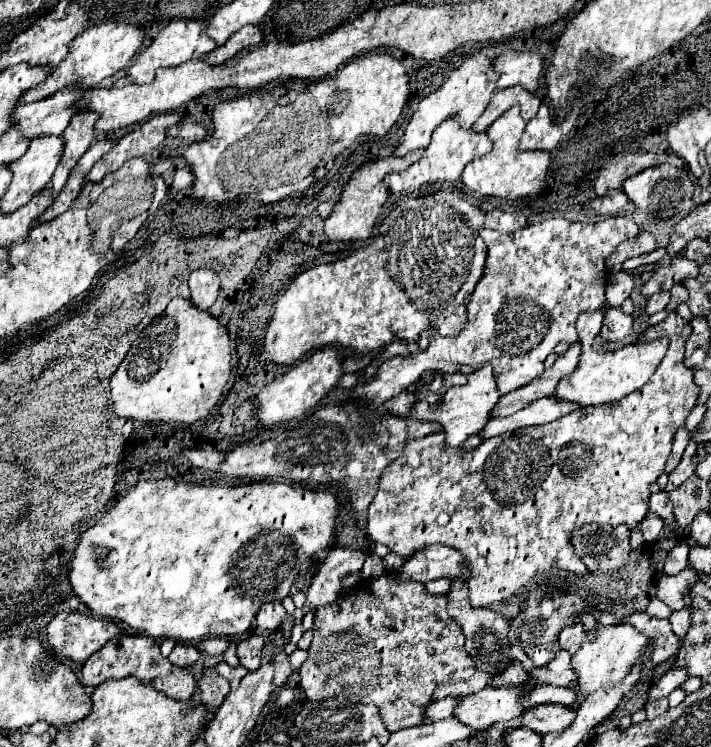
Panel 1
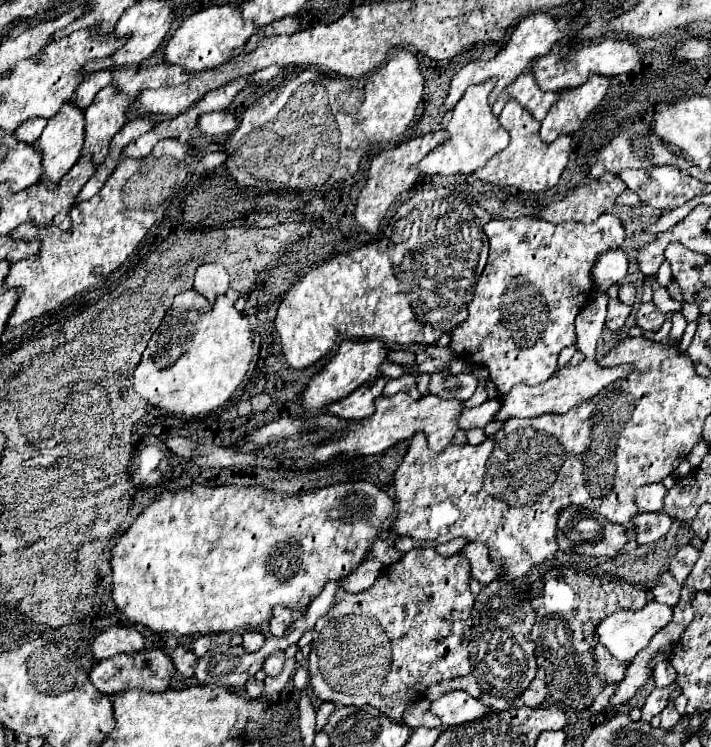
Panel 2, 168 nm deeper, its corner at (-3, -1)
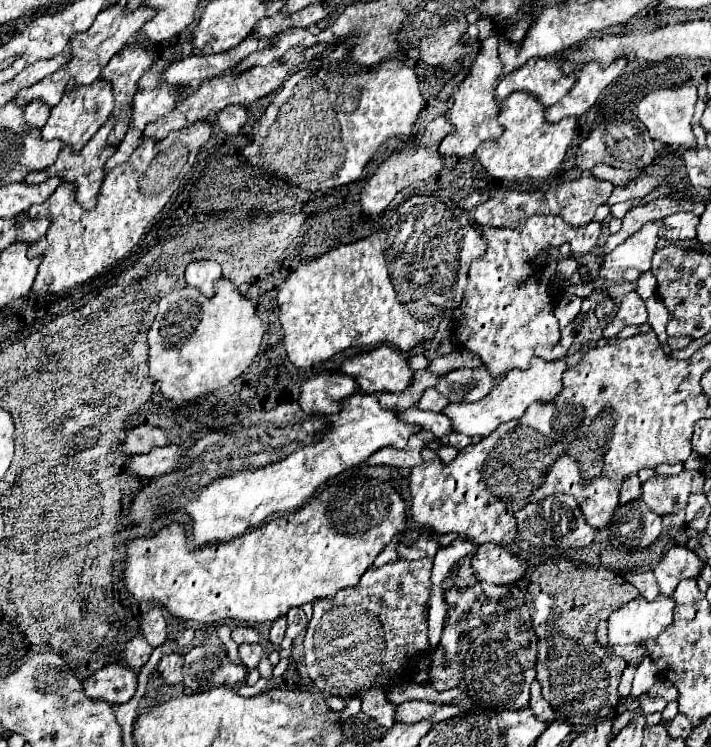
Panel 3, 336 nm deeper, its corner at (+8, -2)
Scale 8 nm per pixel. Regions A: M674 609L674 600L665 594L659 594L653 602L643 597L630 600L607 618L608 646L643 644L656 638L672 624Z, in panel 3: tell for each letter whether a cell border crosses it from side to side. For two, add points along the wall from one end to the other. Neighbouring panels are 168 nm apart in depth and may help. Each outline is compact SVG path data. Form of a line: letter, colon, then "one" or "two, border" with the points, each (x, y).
A: one

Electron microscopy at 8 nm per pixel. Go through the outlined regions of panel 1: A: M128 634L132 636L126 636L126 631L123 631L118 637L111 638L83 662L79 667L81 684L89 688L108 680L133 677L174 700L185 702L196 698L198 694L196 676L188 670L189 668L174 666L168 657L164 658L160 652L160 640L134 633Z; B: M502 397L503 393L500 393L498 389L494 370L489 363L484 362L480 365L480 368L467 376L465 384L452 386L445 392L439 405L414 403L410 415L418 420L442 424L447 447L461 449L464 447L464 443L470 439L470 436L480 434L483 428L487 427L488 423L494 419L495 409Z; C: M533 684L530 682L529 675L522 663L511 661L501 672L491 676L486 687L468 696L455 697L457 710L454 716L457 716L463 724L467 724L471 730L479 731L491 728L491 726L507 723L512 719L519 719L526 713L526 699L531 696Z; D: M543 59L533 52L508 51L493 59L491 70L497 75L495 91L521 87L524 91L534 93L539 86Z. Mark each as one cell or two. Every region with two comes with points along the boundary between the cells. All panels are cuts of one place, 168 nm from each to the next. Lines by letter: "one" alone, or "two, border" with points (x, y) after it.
A: one
B: one
C: two, border (529, 682), (518, 685), (505, 684), (499, 686), (488, 684)
D: one

